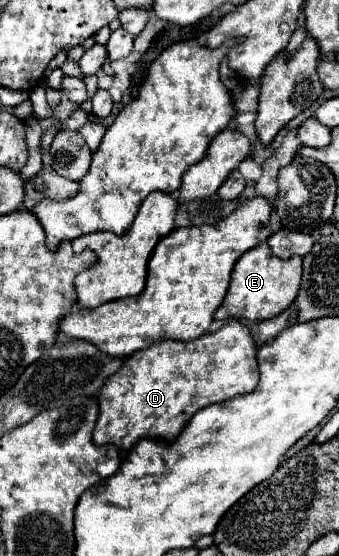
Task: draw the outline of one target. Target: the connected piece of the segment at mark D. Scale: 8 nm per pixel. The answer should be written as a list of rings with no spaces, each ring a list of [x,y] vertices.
[[[229,320],[221,330],[205,334],[193,342],[179,340],[159,340],[145,350],[133,352],[119,372],[107,380],[99,396],[99,420],[93,432],[95,444],[115,444],[121,450],[129,450],[141,438],[165,438],[173,440],[191,420],[191,416],[211,404],[221,404],[237,396],[249,394],[259,382],[259,362],[257,346],[253,334],[241,320]]]

